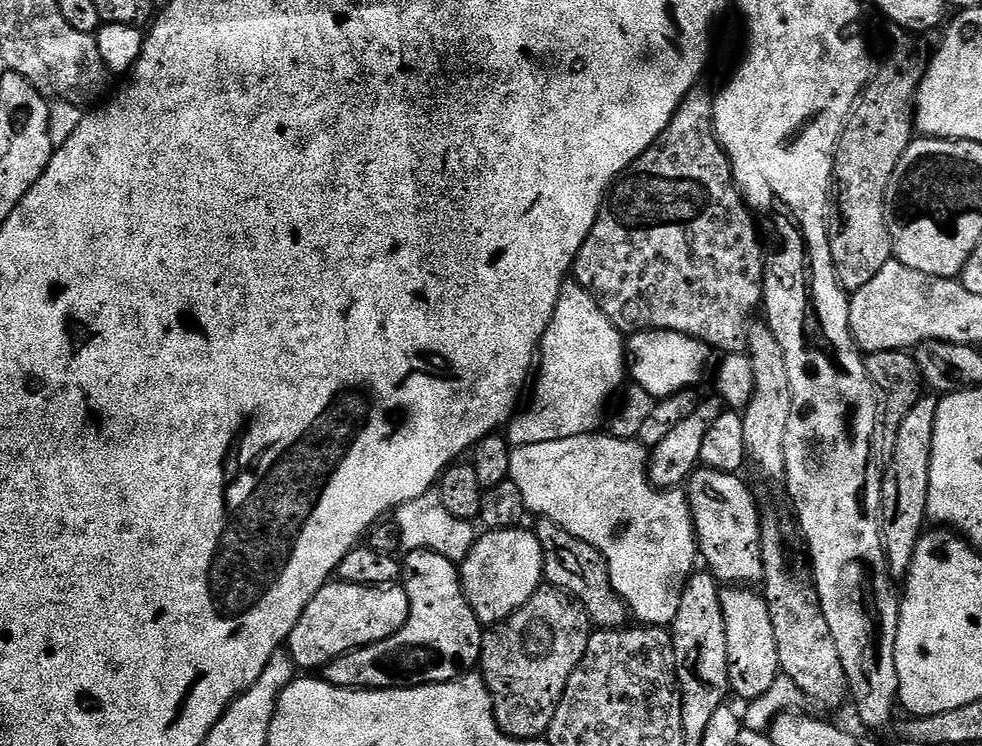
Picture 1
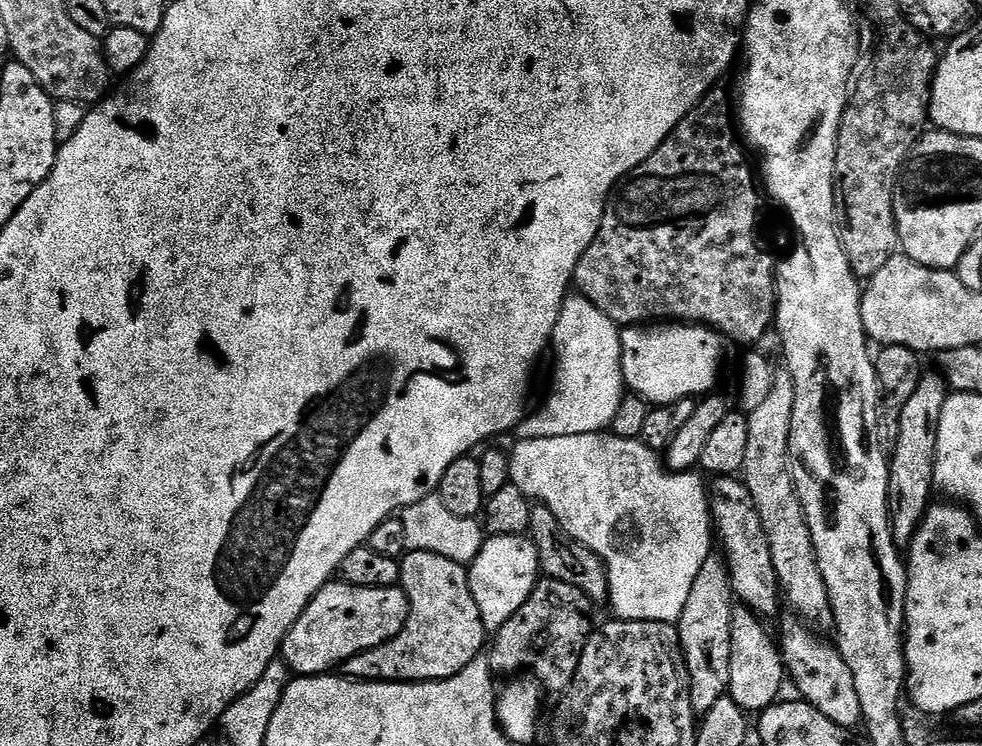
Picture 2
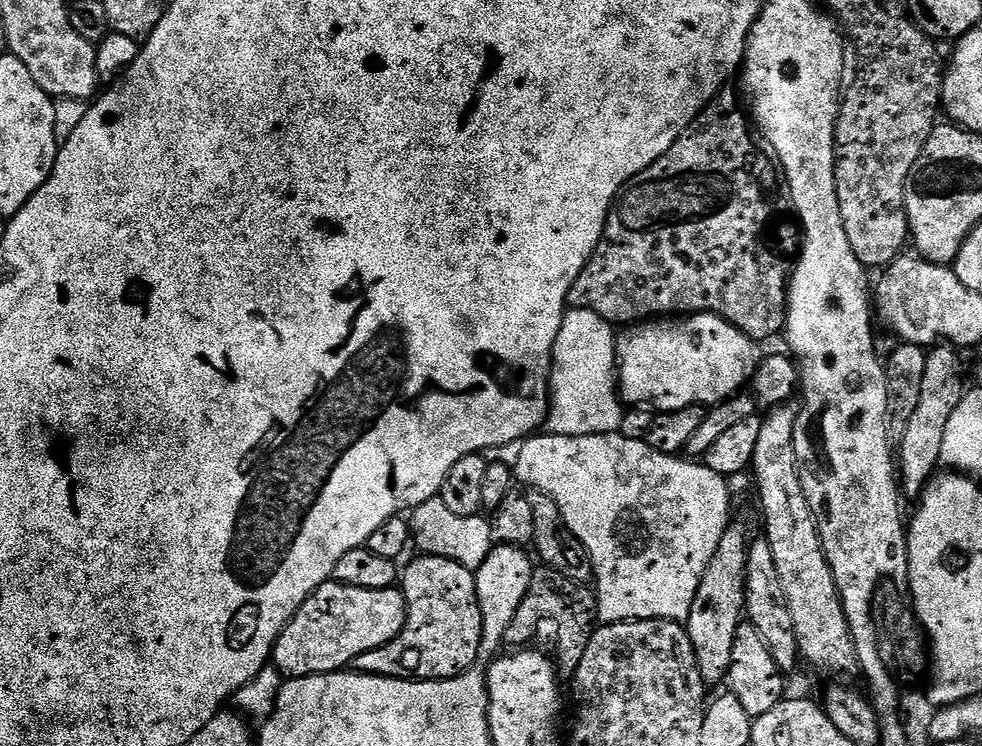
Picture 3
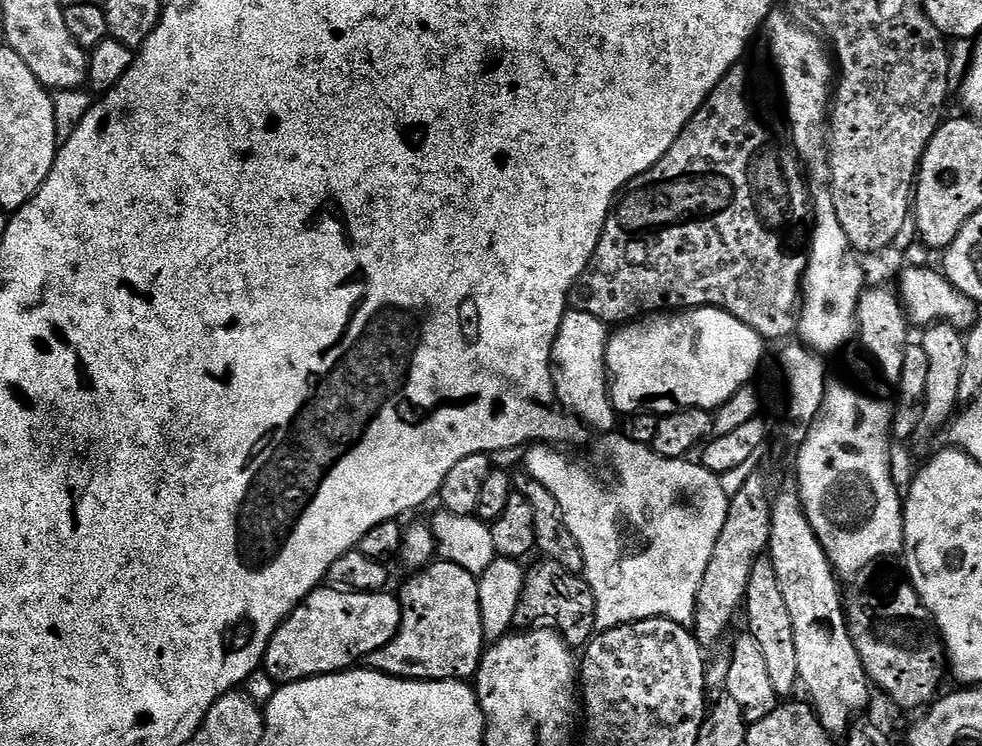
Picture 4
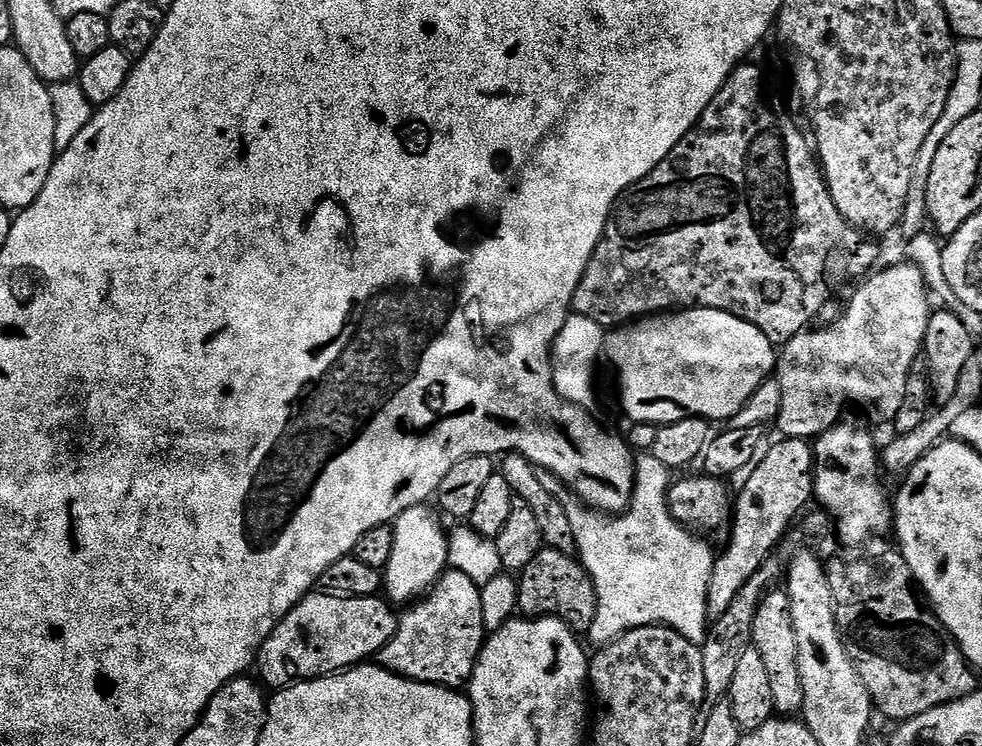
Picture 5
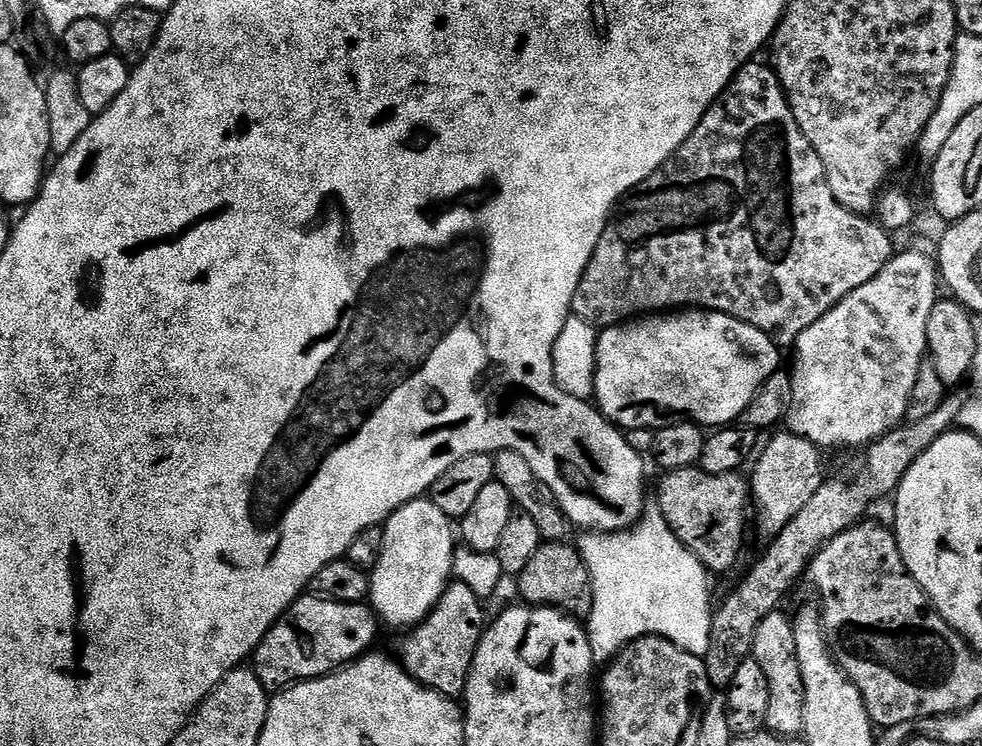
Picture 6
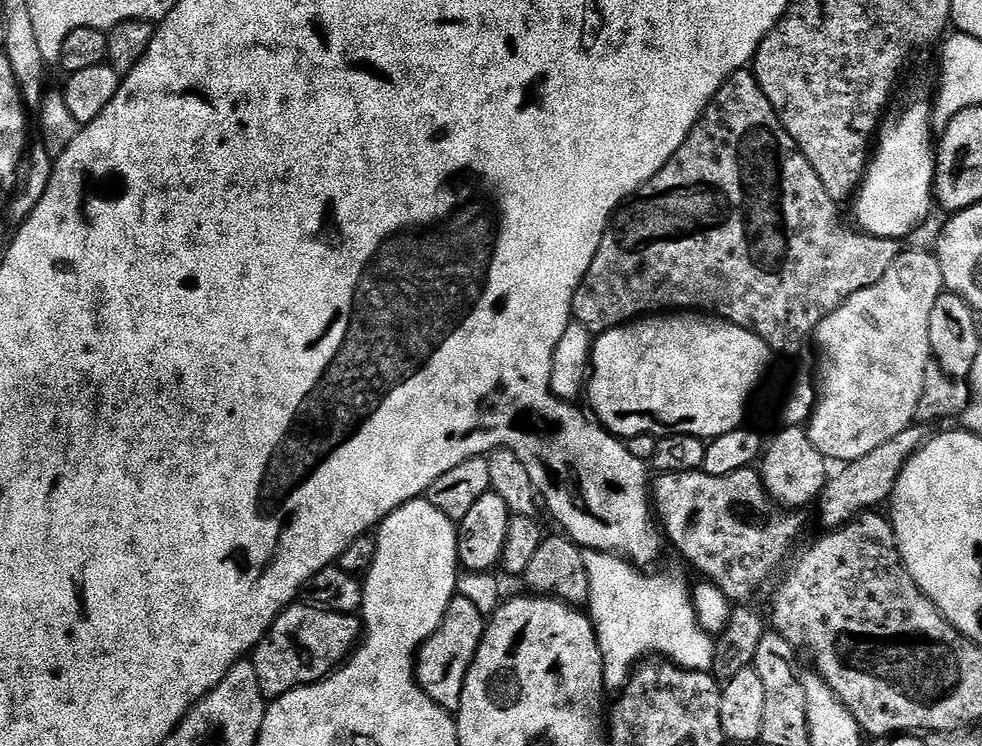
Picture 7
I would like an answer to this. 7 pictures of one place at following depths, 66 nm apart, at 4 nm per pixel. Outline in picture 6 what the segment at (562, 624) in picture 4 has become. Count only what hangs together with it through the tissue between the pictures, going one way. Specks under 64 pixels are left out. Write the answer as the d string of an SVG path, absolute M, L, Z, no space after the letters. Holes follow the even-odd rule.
M548 542L536 551L534 558L526 562L526 570L522 570L518 577L520 596L525 605L541 608L555 608L573 618L587 618L592 609L592 579L588 567L575 547L568 542Z

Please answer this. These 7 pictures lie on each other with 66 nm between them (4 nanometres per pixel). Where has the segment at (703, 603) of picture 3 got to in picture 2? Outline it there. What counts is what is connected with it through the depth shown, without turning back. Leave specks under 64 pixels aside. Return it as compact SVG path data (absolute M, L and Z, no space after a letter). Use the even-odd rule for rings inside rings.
M720 554L708 556L706 562L702 562L702 570L698 570L698 578L694 578L694 586L690 586L686 610L682 610L682 618L678 622L679 651L688 671L692 709L697 714L708 712L728 691L733 611L734 597L732 583L728 580L728 562Z

